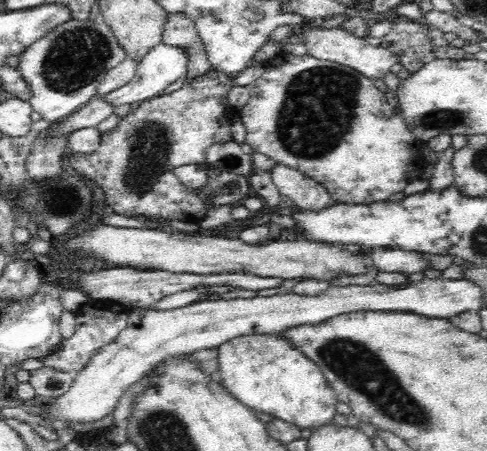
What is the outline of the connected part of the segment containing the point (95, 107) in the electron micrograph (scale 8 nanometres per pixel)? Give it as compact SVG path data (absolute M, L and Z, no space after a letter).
M97 93L79 110L74 111L73 114L66 116L64 119L57 120L51 128L42 132L38 138L40 142L49 144L53 140L68 137L80 128L96 127L97 124L113 113L113 107L115 107L113 101L109 101L105 95Z

